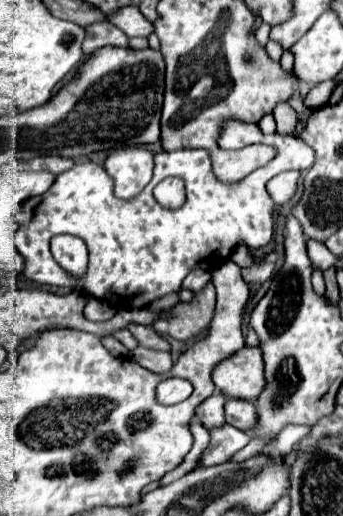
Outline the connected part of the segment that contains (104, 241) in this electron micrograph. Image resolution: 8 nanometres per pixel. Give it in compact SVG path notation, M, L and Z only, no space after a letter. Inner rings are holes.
M232 117L222 123L217 141L222 149L242 149L252 143L274 145L278 147L278 155L266 167L256 169L236 185L212 181L210 155L204 149L162 151L156 155L156 173L152 181L130 201L114 197L114 181L104 167L92 161L76 163L66 173L60 173L54 185L36 199L28 215L28 226L17 231L16 247L24 255L24 275L46 285L76 285L76 281L56 265L48 249L48 241L54 235L76 235L86 243L90 253L88 275L78 283L80 291L108 301L118 309L146 307L154 299L178 291L192 269L202 265L210 267L210 271L216 269L218 263L232 255L240 241L254 249L266 245L274 233L274 201L266 191L266 183L282 171L312 167L314 151L294 133L276 131L266 135L260 133L258 123ZM168 175L176 175L186 183L186 203L174 211L164 209L152 197L152 189Z

